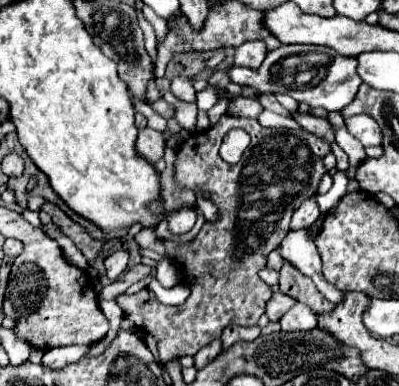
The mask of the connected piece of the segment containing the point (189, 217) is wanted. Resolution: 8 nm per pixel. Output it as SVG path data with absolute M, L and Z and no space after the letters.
M182 207L178 213L174 213L174 217L168 217L168 225L174 235L190 231L194 223L196 223L196 211L190 207Z

